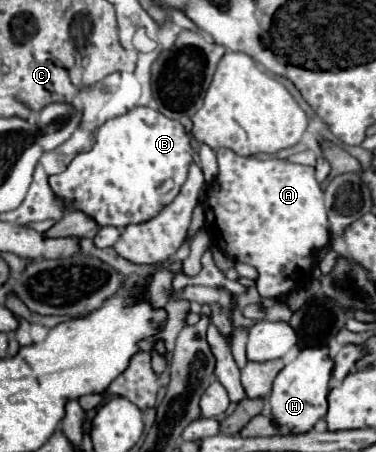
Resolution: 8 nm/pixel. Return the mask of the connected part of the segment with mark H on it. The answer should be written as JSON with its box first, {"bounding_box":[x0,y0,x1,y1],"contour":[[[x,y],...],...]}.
{"bounding_box":[271,345,333,433],"contour":[[[327,345],[307,347],[303,349],[295,361],[287,363],[273,381],[271,391],[271,407],[273,421],[283,425],[283,429],[291,433],[309,431],[325,413],[327,413],[327,395],[329,395],[329,379],[333,375],[333,359],[329,357]]]}

